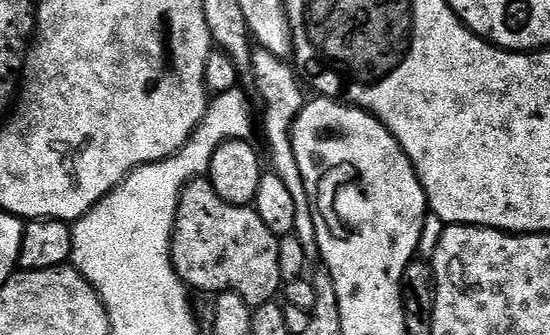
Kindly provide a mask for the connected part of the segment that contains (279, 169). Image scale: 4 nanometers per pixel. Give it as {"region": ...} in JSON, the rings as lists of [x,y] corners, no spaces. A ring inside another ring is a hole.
{"region":[[[256,48],[251,54],[251,73],[253,78],[255,77],[255,85],[259,88],[260,95],[263,96],[263,129],[267,132],[267,145],[271,148],[270,168],[293,194],[293,203],[299,201],[299,209],[303,209],[303,201],[311,200],[309,191],[305,187],[305,179],[301,179],[301,167],[297,167],[297,155],[293,151],[291,131],[295,128],[295,120],[303,110],[305,96],[303,97],[303,89],[295,78],[296,70],[287,64],[284,58],[264,49]]]}

